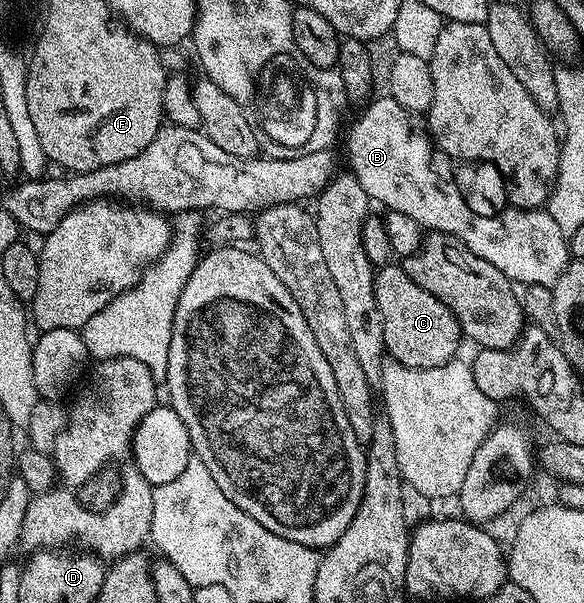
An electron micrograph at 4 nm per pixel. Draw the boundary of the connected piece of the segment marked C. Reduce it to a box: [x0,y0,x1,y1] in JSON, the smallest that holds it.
[374,263,461,369]

